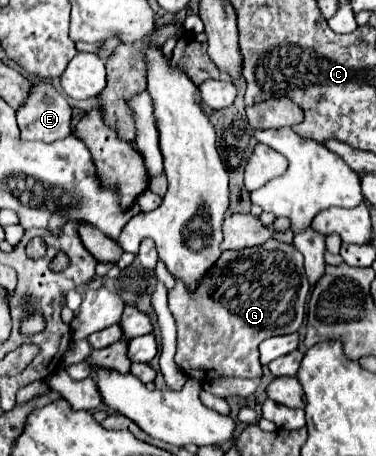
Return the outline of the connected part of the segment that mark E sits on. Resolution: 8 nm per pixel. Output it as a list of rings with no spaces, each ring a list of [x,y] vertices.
[[[36,82],[16,114],[20,140],[56,142],[72,132],[72,108],[66,96],[54,90],[50,82]]]

